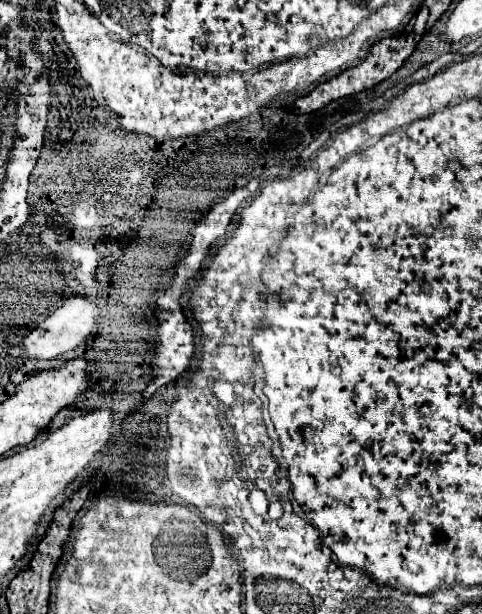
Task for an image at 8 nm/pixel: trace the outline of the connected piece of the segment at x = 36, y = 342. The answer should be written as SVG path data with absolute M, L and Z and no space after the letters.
M73 296L73 298L65 300L59 310L55 310L49 318L45 318L25 338L25 342L23 342L25 356L31 358L31 360L55 360L55 358L63 356L65 352L75 350L91 334L95 322L97 322L97 314L99 314L99 308L93 302L89 302L89 300L81 298L81 296Z

